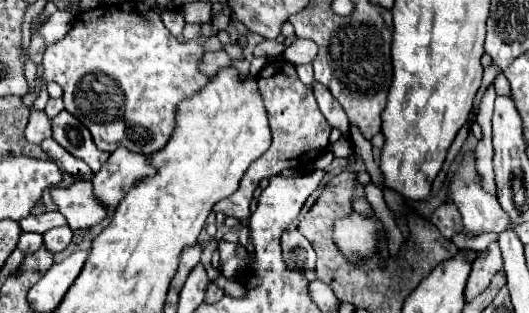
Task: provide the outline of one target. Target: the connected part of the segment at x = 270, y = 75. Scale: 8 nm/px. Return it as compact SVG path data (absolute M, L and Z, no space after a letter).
M271 60L259 72L257 80L259 80L259 90L263 94L263 100L265 100L265 106L269 112L273 144L259 160L255 160L247 168L245 176L239 182L237 192L233 192L229 198L217 202L213 208L215 212L223 212L225 216L231 216L239 222L243 222L249 216L249 204L251 204L253 192L263 178L271 178L285 168L297 168L297 170L305 168L329 146L329 134L331 134L331 126L327 124L325 116L319 112L313 90L297 78L293 64L289 64L285 60Z

